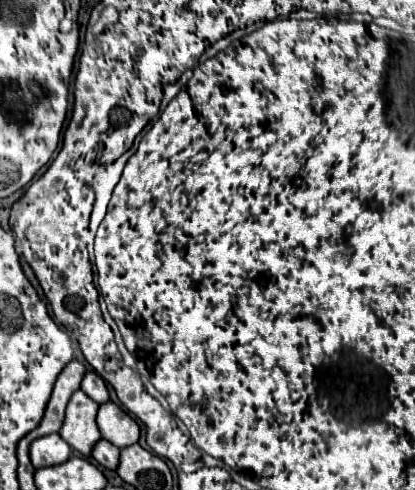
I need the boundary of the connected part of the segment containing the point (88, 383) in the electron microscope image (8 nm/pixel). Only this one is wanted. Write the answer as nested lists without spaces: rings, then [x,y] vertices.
[[[87,370],[85,372],[83,382],[81,382],[81,390],[89,398],[93,398],[97,404],[103,404],[103,402],[109,400],[109,392],[107,392],[107,386],[105,386],[103,378],[97,372],[93,372],[93,370]]]

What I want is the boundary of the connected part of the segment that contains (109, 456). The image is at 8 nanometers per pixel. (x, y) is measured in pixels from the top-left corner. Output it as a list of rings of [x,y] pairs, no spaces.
[[[97,440],[97,444],[93,446],[93,452],[91,456],[105,468],[109,470],[115,470],[117,464],[119,464],[119,448],[109,444],[107,440]]]

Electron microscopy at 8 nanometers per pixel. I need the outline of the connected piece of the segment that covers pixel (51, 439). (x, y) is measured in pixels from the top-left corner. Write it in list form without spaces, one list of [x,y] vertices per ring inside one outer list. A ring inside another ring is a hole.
[[[49,434],[33,440],[29,446],[29,458],[35,468],[43,468],[47,464],[61,464],[71,456],[69,444],[59,434]]]

